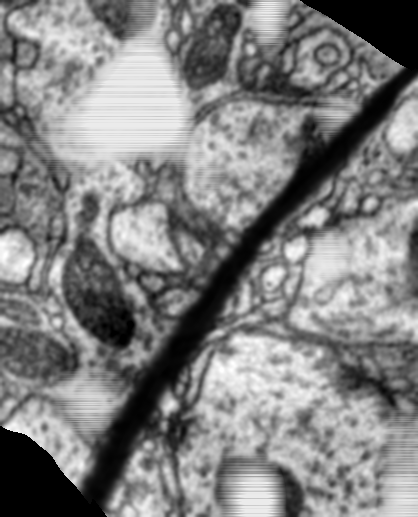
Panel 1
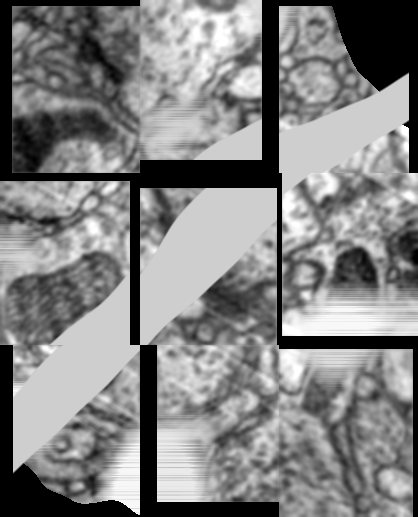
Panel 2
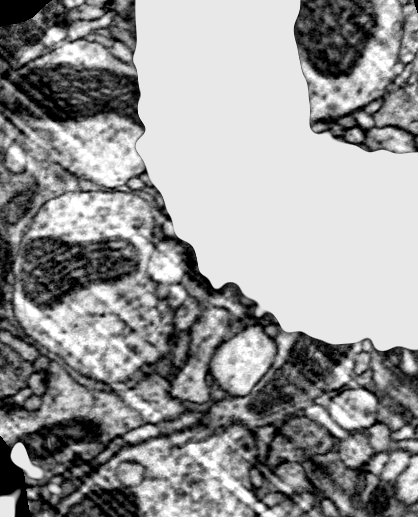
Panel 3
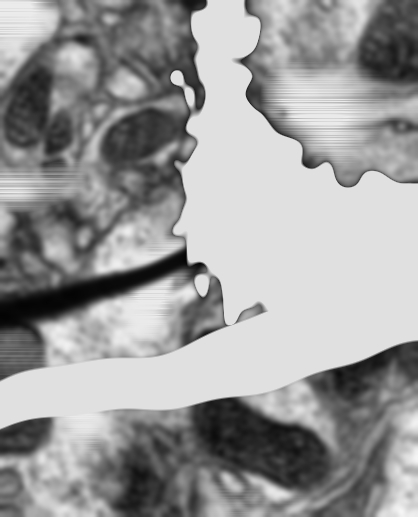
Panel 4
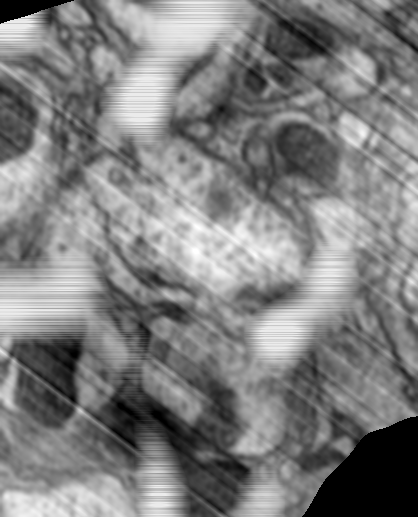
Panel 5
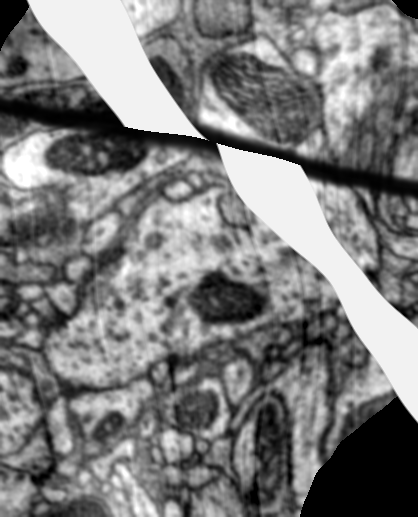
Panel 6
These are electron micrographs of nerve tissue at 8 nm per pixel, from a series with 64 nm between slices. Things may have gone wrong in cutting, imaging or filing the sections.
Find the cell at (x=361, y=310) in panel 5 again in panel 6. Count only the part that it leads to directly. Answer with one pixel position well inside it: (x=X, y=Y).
(x=7, y=327)

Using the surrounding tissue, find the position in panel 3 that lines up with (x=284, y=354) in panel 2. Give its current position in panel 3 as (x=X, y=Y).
(x=247, y=350)

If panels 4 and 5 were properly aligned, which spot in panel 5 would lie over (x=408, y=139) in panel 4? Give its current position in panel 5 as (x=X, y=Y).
(x=398, y=402)

